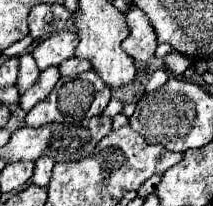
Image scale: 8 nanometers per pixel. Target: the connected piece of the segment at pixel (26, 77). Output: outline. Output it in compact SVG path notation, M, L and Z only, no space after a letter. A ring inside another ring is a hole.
M23 54L19 60L21 60L21 66L19 66L17 90L19 90L19 94L23 94L23 92L27 92L35 84L35 80L39 76L39 68L35 66L35 60L33 60L31 54Z

